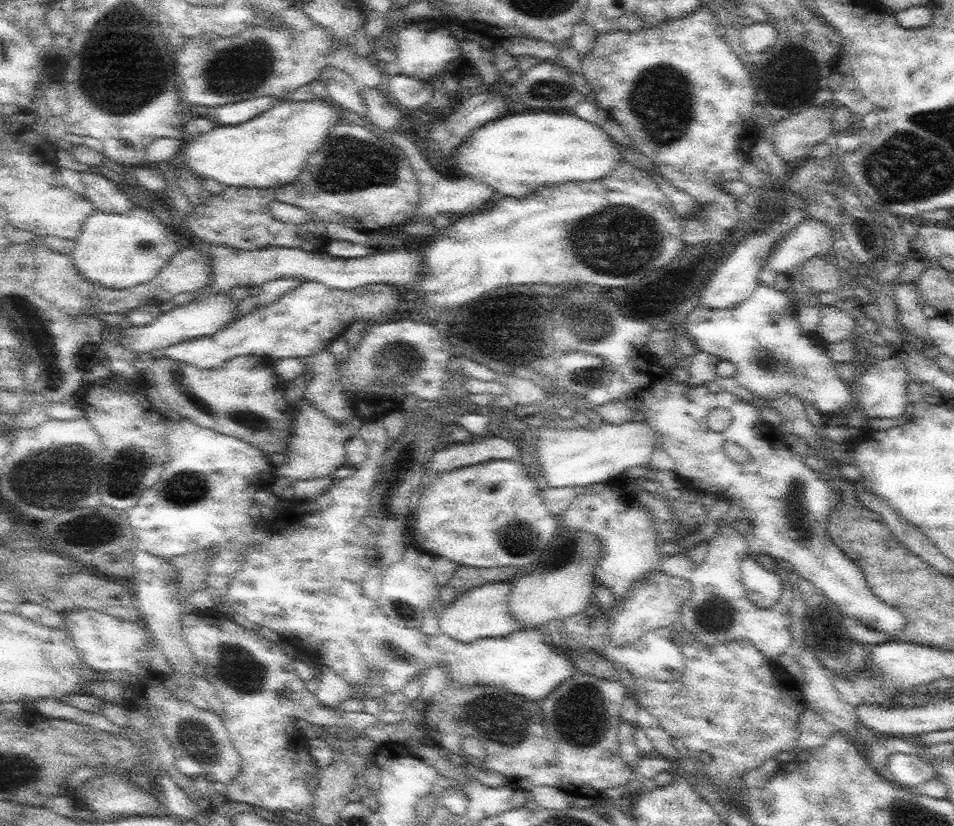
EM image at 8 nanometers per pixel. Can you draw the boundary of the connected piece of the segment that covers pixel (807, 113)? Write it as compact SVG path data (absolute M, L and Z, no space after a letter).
M832 99L826 107L807 108L802 112L798 112L798 114L780 119L775 128L770 129L771 142L776 148L777 156L786 163L793 165L809 158L814 148L825 142L826 138L833 133L832 114L838 106L841 106L841 104Z

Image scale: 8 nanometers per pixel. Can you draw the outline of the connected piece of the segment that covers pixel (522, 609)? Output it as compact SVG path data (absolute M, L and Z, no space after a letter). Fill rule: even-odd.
M562 529L562 531L557 532L545 550L546 552L542 556L544 562L536 570L532 570L530 574L518 578L514 582L514 588L510 591L510 599L508 599L508 602L510 602L510 614L518 622L522 622L523 629L542 629L550 620L563 621L569 619L578 613L582 613L595 596L594 588L598 584L595 582L594 570L602 560L602 544L592 534L586 532L573 534Z

